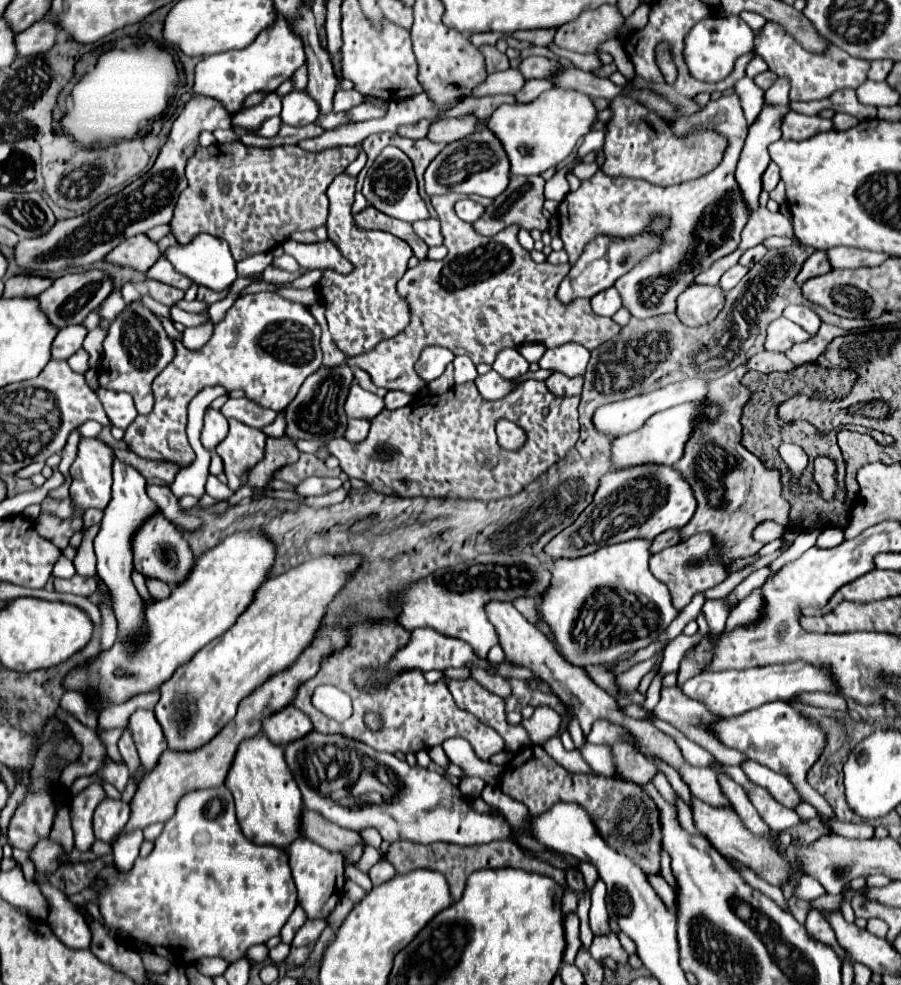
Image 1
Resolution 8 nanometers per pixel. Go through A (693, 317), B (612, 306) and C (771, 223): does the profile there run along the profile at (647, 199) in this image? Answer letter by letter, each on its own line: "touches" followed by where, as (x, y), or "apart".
A: touches (678, 295)
B: touches (619, 294)
C: touches (742, 229)

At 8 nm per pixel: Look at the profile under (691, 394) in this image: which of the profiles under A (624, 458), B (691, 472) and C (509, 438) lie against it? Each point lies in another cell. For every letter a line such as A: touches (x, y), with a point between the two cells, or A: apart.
A: touches (654, 415)
B: touches (706, 390)
C: apart

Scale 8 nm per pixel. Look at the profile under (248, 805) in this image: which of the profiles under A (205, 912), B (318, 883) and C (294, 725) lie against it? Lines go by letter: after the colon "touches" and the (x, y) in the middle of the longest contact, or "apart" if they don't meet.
A: touches (241, 828)
B: touches (292, 841)
C: touches (270, 739)

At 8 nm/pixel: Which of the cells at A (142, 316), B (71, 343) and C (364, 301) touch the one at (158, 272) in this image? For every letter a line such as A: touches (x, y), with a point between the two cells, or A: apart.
A: apart
B: apart
C: apart

